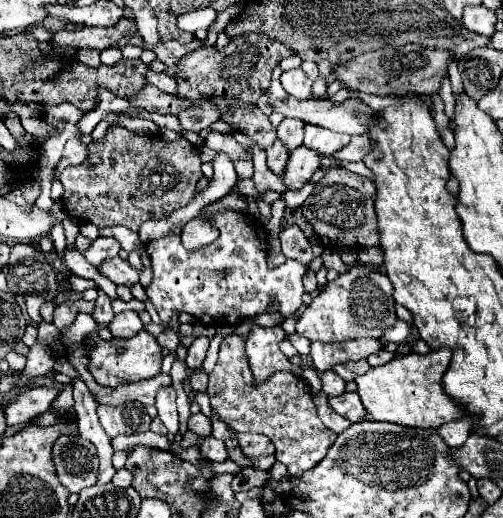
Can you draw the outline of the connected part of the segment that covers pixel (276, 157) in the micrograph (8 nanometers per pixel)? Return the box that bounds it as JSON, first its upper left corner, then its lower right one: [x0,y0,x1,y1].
[265,140,289,180]

